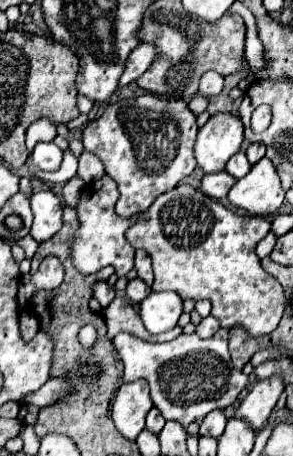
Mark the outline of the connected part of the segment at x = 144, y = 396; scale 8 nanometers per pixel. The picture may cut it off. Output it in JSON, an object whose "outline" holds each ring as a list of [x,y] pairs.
{"outline":[[[143,379],[123,383],[111,407],[111,417],[115,421],[117,431],[125,439],[137,439],[137,435],[145,429],[145,417],[151,407],[153,403],[149,397],[149,385]]]}

